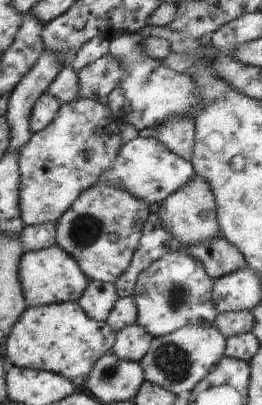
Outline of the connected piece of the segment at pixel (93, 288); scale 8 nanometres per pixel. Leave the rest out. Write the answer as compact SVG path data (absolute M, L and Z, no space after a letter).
M91 279L77 303L88 318L105 321L117 298L113 284Z

